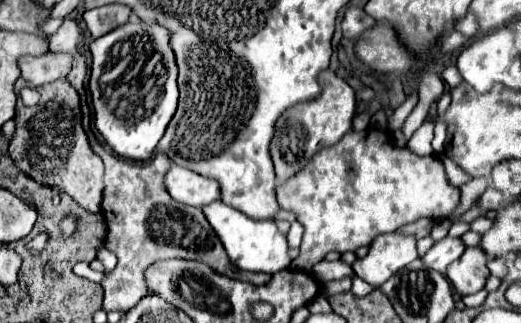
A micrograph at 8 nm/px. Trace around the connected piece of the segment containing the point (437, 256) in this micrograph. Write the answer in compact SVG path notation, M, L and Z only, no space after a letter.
M444 237L442 241L434 243L432 249L422 257L424 265L438 271L438 273L446 273L448 265L452 261L456 261L462 253L464 253L464 243L460 239L452 239L452 237Z

